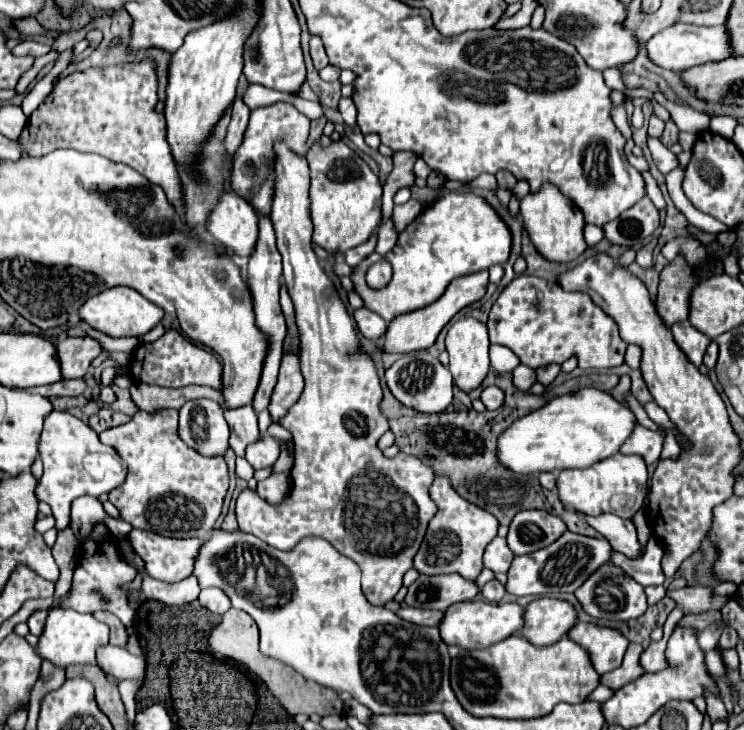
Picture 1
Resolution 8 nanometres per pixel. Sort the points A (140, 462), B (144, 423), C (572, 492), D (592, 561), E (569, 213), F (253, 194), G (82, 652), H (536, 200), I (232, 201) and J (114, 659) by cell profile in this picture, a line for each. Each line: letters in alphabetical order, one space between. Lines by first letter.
A B
C
D
E H
F
G
I
J

